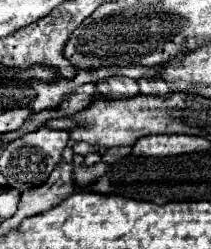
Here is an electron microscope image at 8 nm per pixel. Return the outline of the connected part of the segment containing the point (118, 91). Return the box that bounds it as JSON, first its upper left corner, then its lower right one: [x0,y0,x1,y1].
[98,76,138,98]

